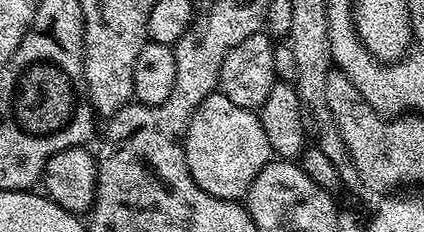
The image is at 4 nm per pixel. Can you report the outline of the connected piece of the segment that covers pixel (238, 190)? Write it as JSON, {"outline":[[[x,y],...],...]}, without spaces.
{"outline":[[[220,90],[211,93],[195,110],[185,135],[185,153],[187,170],[191,170],[199,190],[215,198],[236,201],[248,194],[251,182],[274,155],[258,113],[235,105]]]}

